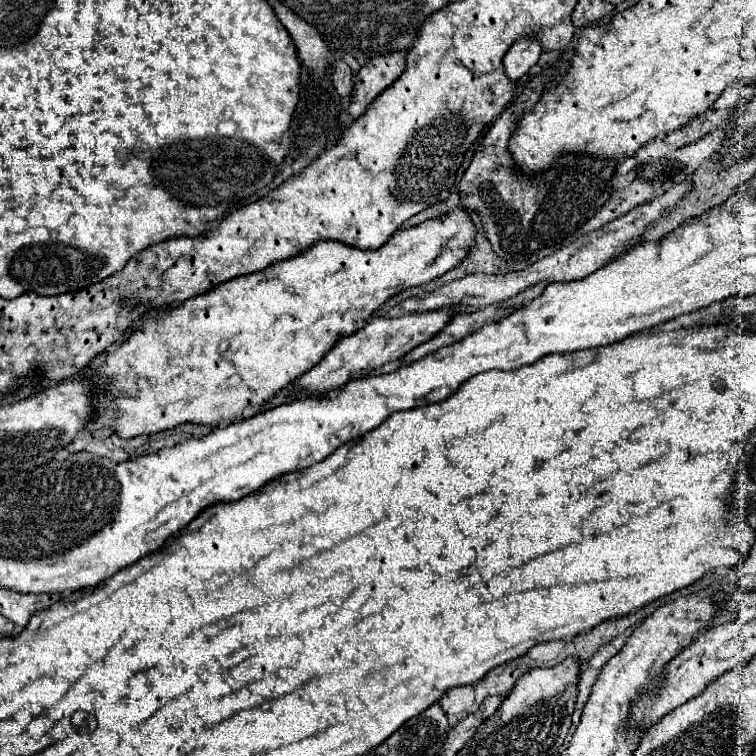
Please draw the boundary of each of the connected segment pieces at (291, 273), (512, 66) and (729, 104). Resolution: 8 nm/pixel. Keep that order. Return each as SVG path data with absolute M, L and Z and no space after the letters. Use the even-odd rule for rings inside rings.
M456 207L456 209L450 209L448 213L444 213L440 217L422 221L420 225L414 225L414 227L408 227L408 229L400 229L398 233L394 233L376 251L356 249L356 247L350 247L350 245L340 243L340 241L318 241L316 245L304 249L304 253L300 253L296 257L272 263L270 269L262 269L262 271L256 271L256 273L250 273L250 275L234 277L234 279L230 279L226 283L220 283L218 287L210 289L208 293L192 297L192 299L180 303L178 307L160 313L158 319L144 319L124 345L108 349L102 365L92 373L92 379L100 389L98 391L98 405L96 405L98 415L94 417L94 425L90 425L86 431L94 433L94 431L98 431L102 427L112 427L112 429L116 429L116 433L120 437L128 439L128 437L136 437L136 435L150 435L150 433L158 433L158 431L164 431L164 429L172 429L172 427L176 427L180 423L188 423L188 421L190 423L204 423L204 425L220 425L222 421L224 423L232 423L232 421L242 419L242 411L246 407L264 403L266 399L274 397L276 393L286 389L290 383L294 383L300 375L310 371L326 355L326 349L332 347L338 337L350 335L350 333L358 331L360 327L364 327L366 319L374 311L378 311L390 297L394 297L400 291L406 291L410 287L420 287L424 283L430 283L430 281L442 277L444 273L452 271L456 265L460 265L468 257L476 233L478 233L478 227L476 227L476 223L472 219L472 213L468 209Z
M524 37L516 41L504 55L504 69L508 79L516 81L522 75L526 75L528 69L538 63L540 53L542 53L542 47L534 37Z
M732 85L720 95L714 109L736 109L738 105L740 105L740 91L738 91L738 87Z

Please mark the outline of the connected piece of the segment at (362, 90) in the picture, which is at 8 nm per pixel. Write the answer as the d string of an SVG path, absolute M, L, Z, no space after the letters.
M396 53L392 57L374 57L364 65L354 77L354 93L348 107L348 115L358 119L366 107L374 101L378 93L382 93L388 85L392 85L398 75L404 71L404 53Z

